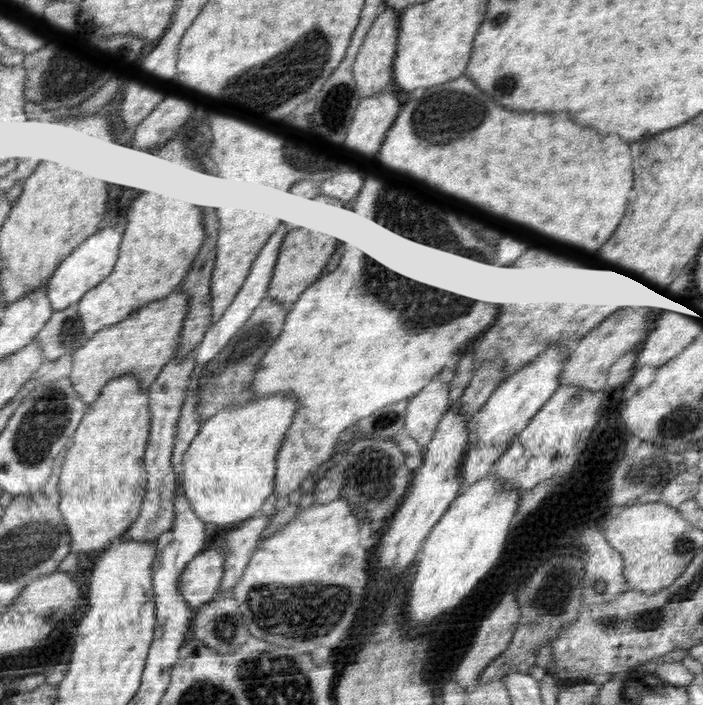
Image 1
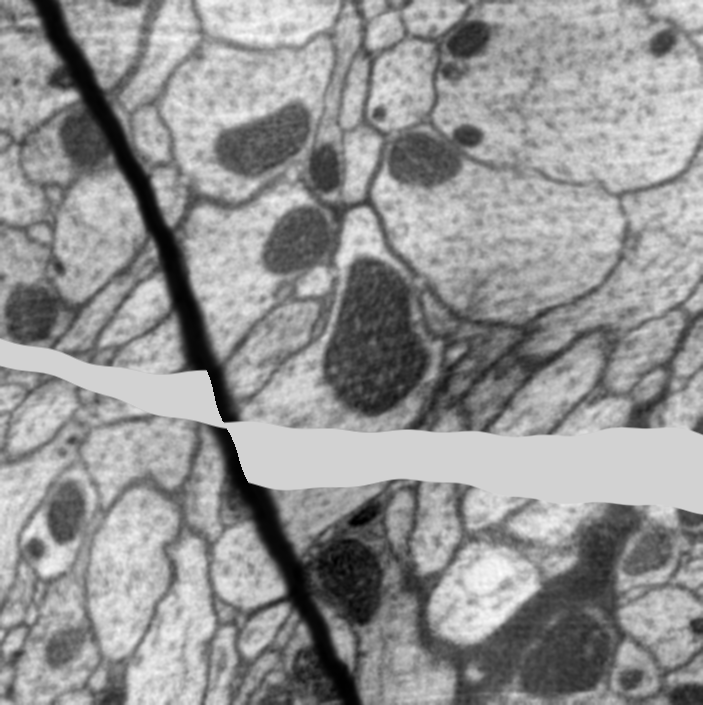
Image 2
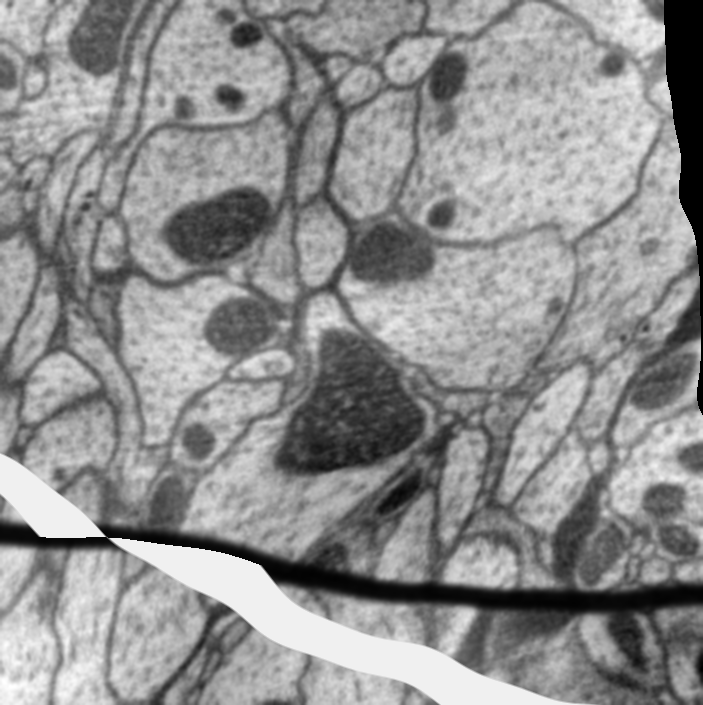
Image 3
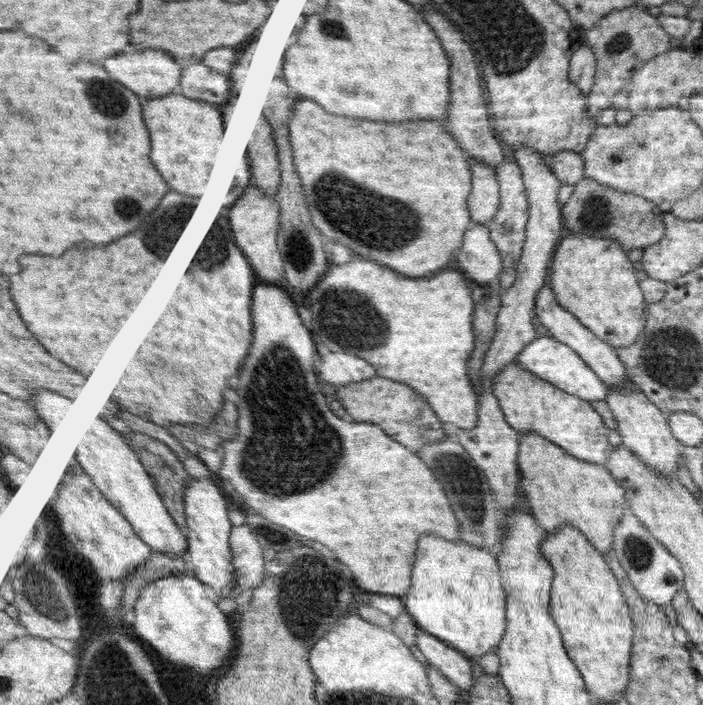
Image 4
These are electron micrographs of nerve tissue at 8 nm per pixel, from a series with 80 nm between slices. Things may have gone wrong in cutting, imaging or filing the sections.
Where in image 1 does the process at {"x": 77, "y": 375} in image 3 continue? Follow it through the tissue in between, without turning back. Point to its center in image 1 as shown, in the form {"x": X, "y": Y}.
{"x": 82, "y": 271}

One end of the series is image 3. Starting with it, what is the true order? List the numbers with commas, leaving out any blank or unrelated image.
3, 4, 2, 1

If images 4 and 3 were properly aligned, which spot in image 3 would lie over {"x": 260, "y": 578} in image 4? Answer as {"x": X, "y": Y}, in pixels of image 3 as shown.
{"x": 376, "y": 573}

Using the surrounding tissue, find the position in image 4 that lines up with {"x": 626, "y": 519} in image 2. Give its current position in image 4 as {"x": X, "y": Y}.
{"x": 59, "y": 553}

